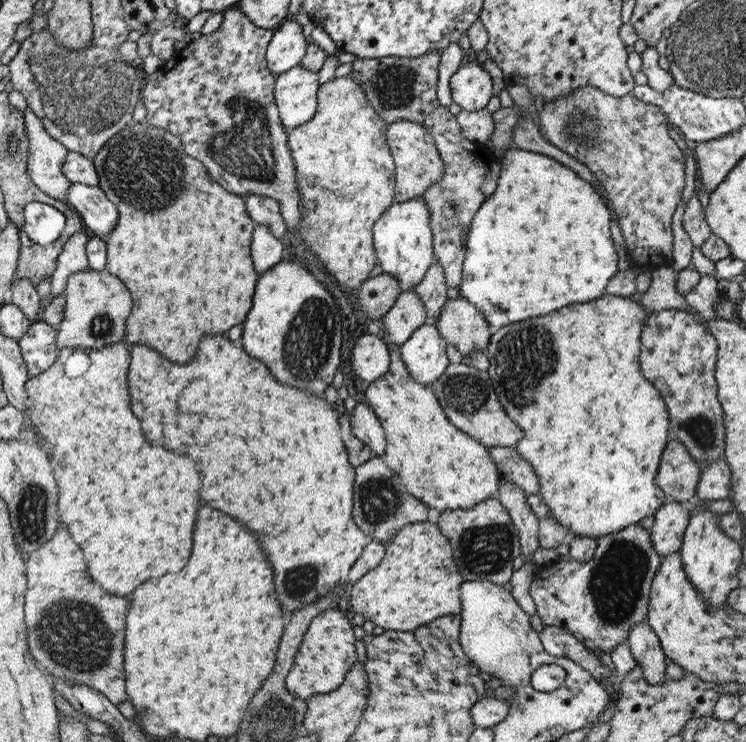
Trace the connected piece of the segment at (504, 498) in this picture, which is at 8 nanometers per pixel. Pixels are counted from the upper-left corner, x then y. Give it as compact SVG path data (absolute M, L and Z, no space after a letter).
M499 476L495 498L509 513L511 522L519 536L519 556L531 558L533 551L538 547L538 518L525 502L526 495L519 490L519 486Z

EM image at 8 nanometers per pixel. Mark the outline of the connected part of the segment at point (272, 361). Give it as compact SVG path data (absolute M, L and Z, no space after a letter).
M293 260L281 261L258 276L253 291L251 308L241 334L243 350L259 360L273 378L291 388L301 388L305 394L321 394L329 384L339 365L341 345L340 312L333 296L323 284L315 280L303 264Z

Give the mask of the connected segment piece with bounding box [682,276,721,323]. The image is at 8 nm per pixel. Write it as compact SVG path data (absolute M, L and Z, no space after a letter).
M700 276L697 286L682 296L687 307L691 306L705 323L717 319L715 302L721 293L717 290L716 283L711 276Z

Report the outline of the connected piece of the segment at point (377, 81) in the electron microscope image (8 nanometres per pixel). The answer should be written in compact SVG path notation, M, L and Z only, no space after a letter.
M431 50L415 58L386 56L381 58L351 57L351 80L355 80L365 100L376 116L385 124L397 121L409 121L422 124L425 116L438 108L437 79L440 51Z

